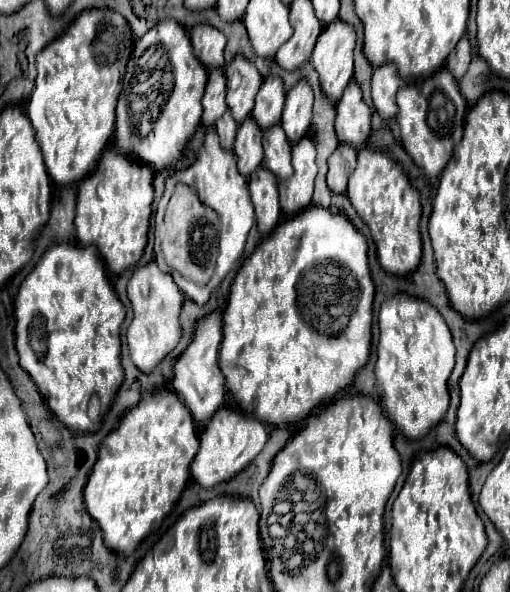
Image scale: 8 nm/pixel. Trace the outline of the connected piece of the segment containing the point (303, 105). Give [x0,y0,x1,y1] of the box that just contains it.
[282,81,312,143]

